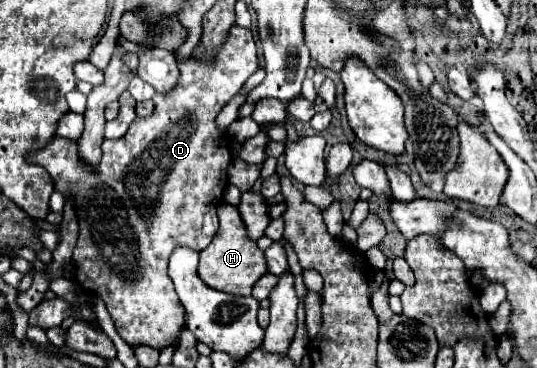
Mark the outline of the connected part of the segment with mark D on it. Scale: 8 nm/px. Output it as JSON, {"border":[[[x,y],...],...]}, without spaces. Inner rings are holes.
{"border":[[[233,26],[227,42],[217,50],[211,64],[199,62],[193,54],[179,62],[179,82],[167,94],[155,94],[155,110],[147,118],[135,118],[125,138],[105,140],[103,158],[97,170],[81,164],[77,144],[65,138],[53,138],[39,152],[29,154],[29,162],[45,166],[55,180],[55,190],[73,198],[79,216],[81,234],[73,250],[75,282],[89,294],[97,294],[107,304],[117,332],[131,346],[151,346],[163,350],[179,344],[179,334],[187,326],[185,308],[181,306],[173,282],[167,274],[167,262],[175,248],[185,246],[201,252],[209,246],[217,232],[217,204],[223,202],[227,188],[227,166],[231,162],[231,140],[217,128],[215,118],[222,108],[241,90],[247,78],[259,68],[257,48],[251,30]]]}

